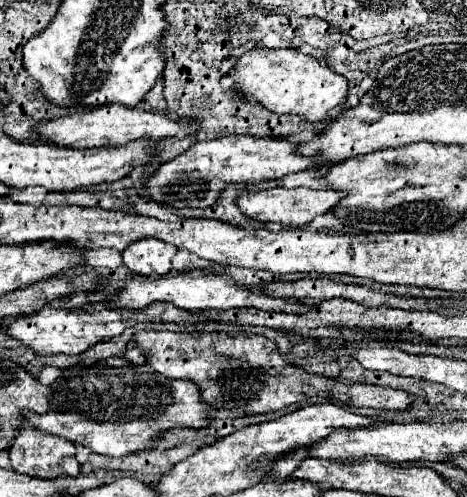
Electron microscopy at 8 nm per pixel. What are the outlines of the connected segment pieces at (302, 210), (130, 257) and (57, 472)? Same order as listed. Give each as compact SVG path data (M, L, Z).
M269 188L269 190L257 190L257 192L249 192L249 190L241 190L237 194L237 208L247 214L247 218L259 220L259 222L281 222L287 226L303 226L307 222L311 222L315 216L329 212L339 200L343 198L341 192L335 190L311 190L311 188Z
M145 238L123 250L123 264L133 274L145 278L159 278L173 270L171 260L175 254L177 254L175 246L155 238Z
M27 430L21 432L9 450L11 466L15 472L33 476L33 478L45 478L45 480L55 480L59 476L79 476L81 474L81 464L75 458L75 444L71 444L65 438L59 436L49 436L39 430Z

